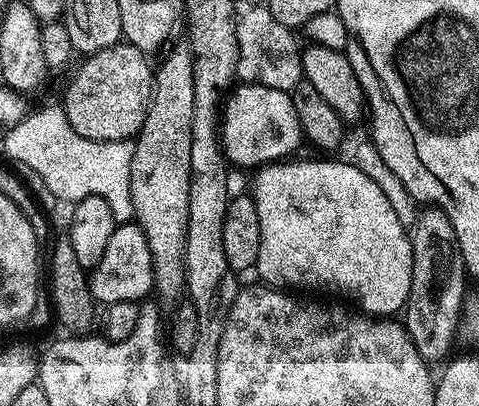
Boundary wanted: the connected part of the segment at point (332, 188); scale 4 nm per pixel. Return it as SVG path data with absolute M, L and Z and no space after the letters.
M280 160L274 164L268 164L258 171L253 178L253 197L257 204L257 216L261 216L261 252L257 252L257 260L254 269L259 270L258 281L272 288L290 288L295 292L307 292L303 290L328 290L331 294L340 294L351 302L356 302L358 309L367 316L395 316L404 309L409 296L409 288L413 284L413 248L411 247L410 233L405 229L405 224L397 220L397 212L393 212L393 204L361 172L359 167L347 162L291 162L295 160Z

